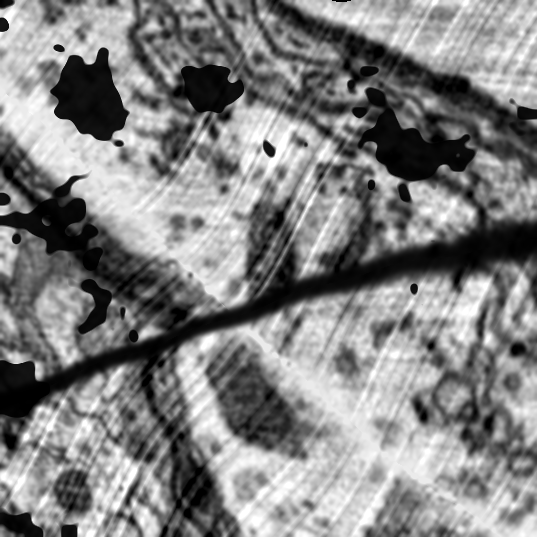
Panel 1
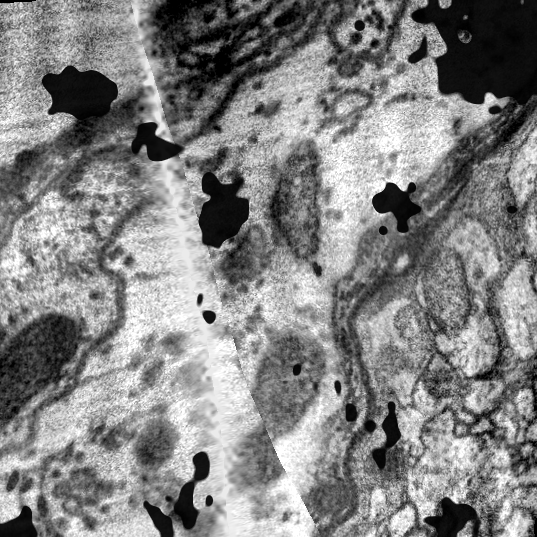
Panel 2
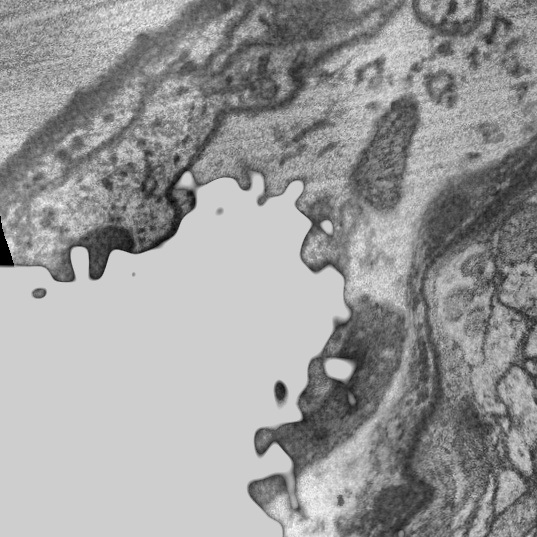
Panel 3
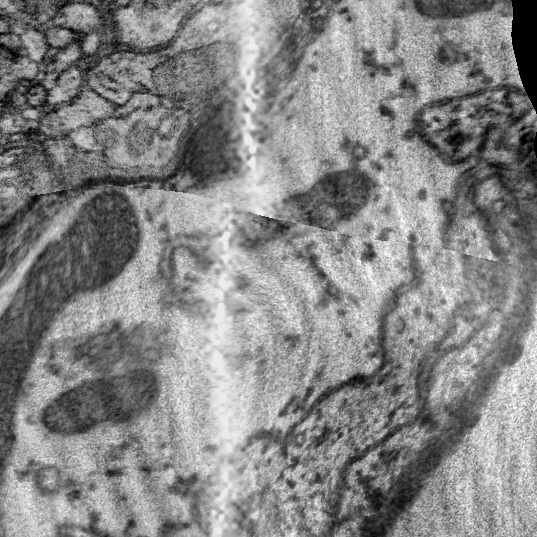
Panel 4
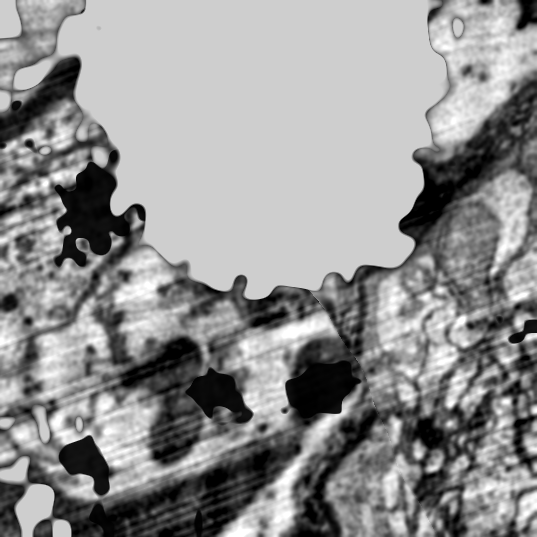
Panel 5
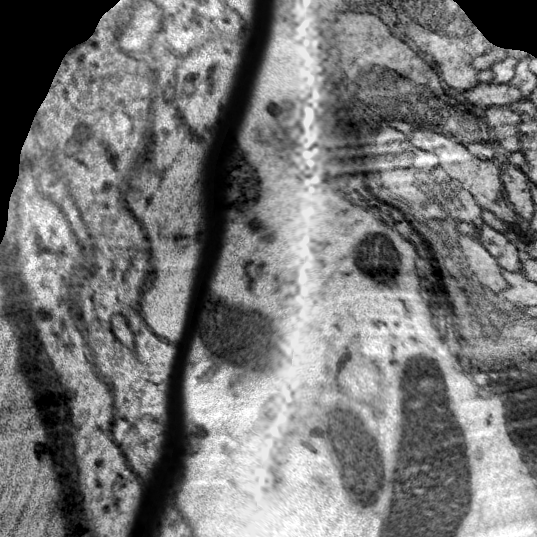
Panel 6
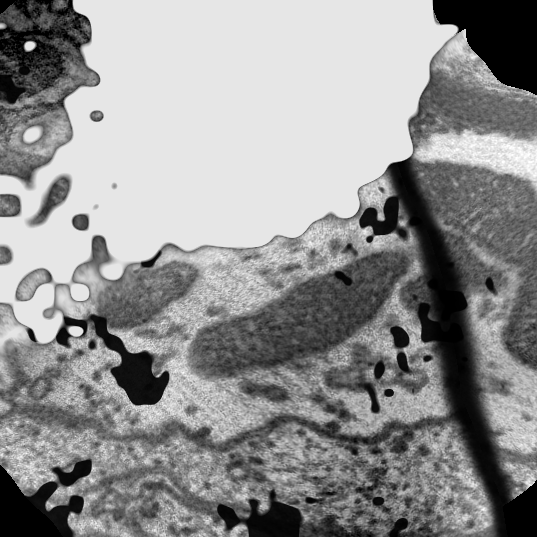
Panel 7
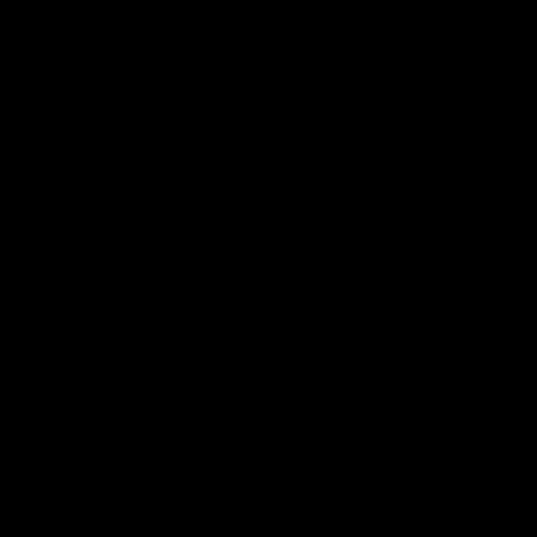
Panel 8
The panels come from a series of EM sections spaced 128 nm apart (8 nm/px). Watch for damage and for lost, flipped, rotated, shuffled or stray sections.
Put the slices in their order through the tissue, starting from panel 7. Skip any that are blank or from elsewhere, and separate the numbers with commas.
7, 6, 5, 4, 3, 2, 1

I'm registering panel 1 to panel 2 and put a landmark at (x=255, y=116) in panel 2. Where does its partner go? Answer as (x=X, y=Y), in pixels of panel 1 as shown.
(x=295, y=140)

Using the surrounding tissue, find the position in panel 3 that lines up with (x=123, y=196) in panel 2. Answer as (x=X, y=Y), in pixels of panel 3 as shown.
(x=200, y=122)

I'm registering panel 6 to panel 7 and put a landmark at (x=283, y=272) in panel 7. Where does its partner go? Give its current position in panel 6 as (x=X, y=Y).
(x=270, y=278)

